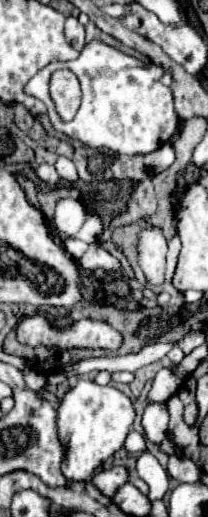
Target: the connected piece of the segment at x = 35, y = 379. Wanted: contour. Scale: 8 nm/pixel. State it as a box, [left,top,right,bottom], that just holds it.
[24,370,46,392]

